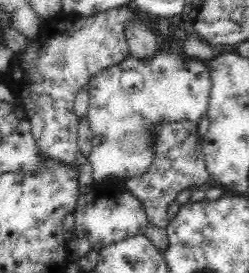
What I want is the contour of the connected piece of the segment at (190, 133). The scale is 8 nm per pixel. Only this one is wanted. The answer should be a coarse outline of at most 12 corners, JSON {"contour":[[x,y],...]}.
{"contour":[[164,124],[154,160],[125,179],[148,222],[210,180],[197,124]]}

